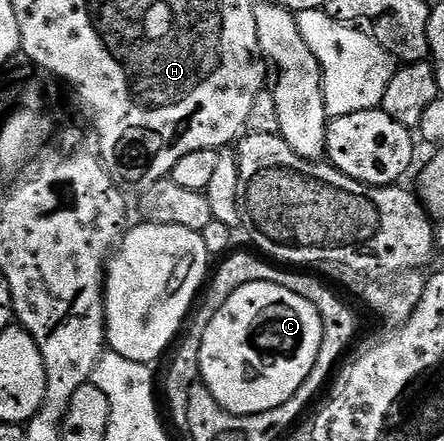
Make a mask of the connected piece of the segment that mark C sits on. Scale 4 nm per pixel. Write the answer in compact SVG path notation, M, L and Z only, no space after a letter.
M253 281L228 295L228 303L212 315L212 323L202 336L200 347L200 381L212 391L216 403L236 415L256 415L264 411L272 411L272 407L280 407L280 403L288 403L292 395L304 379L308 379L308 371L316 363L316 355L320 355L320 339L322 338L322 320L308 303L296 291L288 291L288 287L276 287L276 283Z

